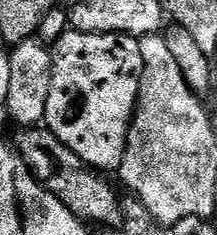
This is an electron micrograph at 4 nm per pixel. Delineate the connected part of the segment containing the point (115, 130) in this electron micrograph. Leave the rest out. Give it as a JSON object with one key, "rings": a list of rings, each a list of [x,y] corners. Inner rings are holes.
{"rings":[[[69,29],[52,45],[51,54],[53,72],[51,89],[47,93],[44,126],[88,168],[120,168],[129,136],[129,125],[133,121],[133,112],[137,110],[137,90],[141,87],[143,53],[140,42],[131,35],[88,35]]]}

